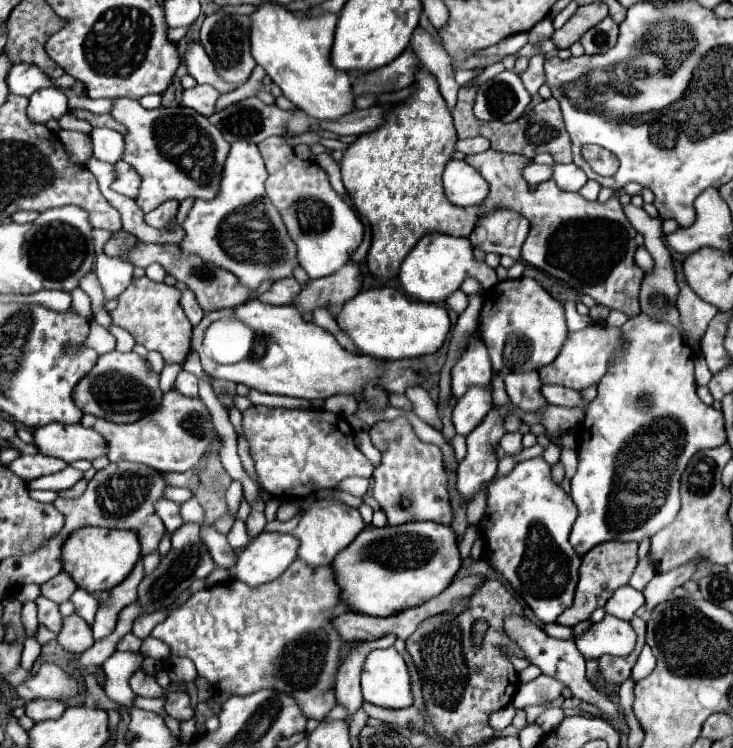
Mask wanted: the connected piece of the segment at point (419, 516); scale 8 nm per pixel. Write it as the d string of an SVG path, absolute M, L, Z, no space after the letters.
M405 417L379 421L369 429L369 435L373 445L381 451L381 465L373 475L373 497L385 511L389 525L403 525L407 521L435 521L449 525L453 521L453 507L441 449L437 445L423 443Z

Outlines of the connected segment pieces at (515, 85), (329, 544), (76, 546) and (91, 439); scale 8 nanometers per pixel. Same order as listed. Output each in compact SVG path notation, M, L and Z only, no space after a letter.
M501 71L479 85L473 113L481 121L511 123L523 115L529 103L531 95L523 87L521 77L513 71Z
M315 499L306 506L305 512L295 515L293 519L286 522L274 520L267 522L265 531L276 531L281 533L291 533L293 537L299 539L299 549L297 557L305 561L307 565L319 567L319 565L331 565L335 555L349 547L353 539L359 535L359 531L365 527L358 509L352 508L338 500Z
M85 527L65 541L63 545L63 569L75 579L75 583L89 593L109 591L119 585L135 567L141 557L141 545L135 531L121 531L121 529L99 529L99 527Z
M49 423L33 431L35 445L45 455L55 455L67 463L77 459L93 461L107 455L107 441L95 431L87 429L81 423L61 425Z

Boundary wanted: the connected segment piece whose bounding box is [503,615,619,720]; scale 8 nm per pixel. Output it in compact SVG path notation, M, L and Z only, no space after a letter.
M509 615L503 621L503 627L505 627L509 639L515 641L523 649L527 661L531 665L537 665L543 675L549 675L549 677L561 681L563 685L569 685L569 689L573 691L575 697L579 697L579 699L583 699L587 703L599 705L605 711L607 718L618 720L619 714L616 711L616 705L605 697L603 693L595 691L593 685L587 681L587 677L585 677L585 659L579 653L579 649L575 647L575 639L555 639L555 637L549 637L539 625L529 621L525 615Z

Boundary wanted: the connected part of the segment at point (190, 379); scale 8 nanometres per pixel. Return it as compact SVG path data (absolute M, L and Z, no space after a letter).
M181 371L175 380L175 389L187 397L199 397L198 379L188 371Z

